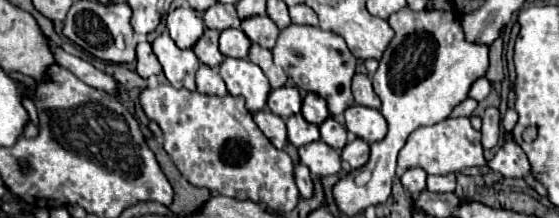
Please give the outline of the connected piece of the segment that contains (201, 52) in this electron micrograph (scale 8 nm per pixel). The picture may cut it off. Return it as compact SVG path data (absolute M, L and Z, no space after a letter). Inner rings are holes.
M205 30L205 34L197 40L197 44L193 46L193 52L201 60L201 64L219 66L223 62L225 56L219 52L217 40L219 40L219 32L217 30Z

